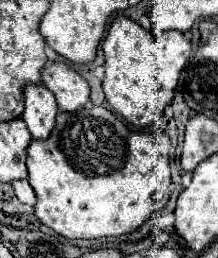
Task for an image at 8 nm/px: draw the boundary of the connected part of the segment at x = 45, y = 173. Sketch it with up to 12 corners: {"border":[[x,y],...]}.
{"border":[[107,108],[27,148],[37,218],[63,238],[165,208],[177,144]]}

